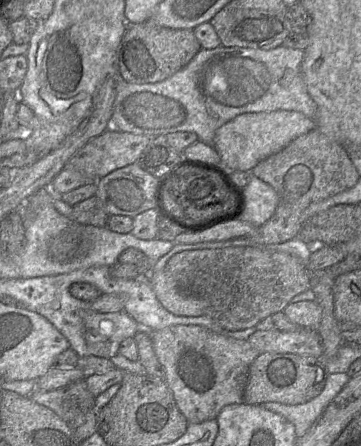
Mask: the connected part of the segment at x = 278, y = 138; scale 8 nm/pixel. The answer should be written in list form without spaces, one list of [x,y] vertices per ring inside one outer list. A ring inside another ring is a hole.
[[[297,111],[243,113],[217,129],[212,145],[220,156],[220,165],[229,171],[251,172],[260,161],[278,153],[294,139],[314,128],[314,120]]]

